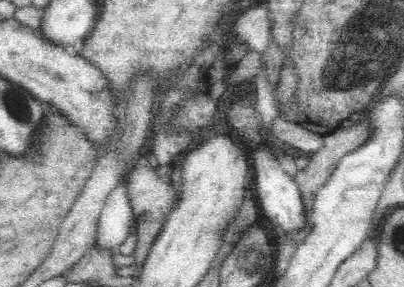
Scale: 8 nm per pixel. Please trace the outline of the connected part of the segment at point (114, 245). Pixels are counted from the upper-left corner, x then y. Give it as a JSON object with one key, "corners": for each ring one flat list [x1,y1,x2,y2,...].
{"corners":[[120,184,108,194,97,222,96,246,117,250,130,234,133,223,132,205,127,187]]}

